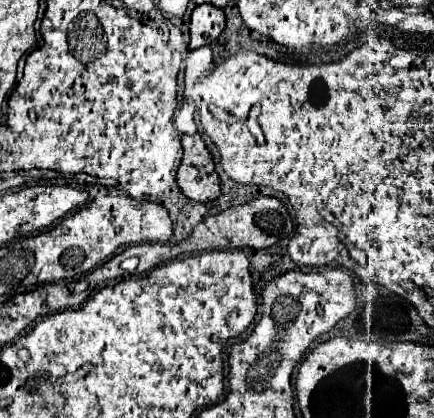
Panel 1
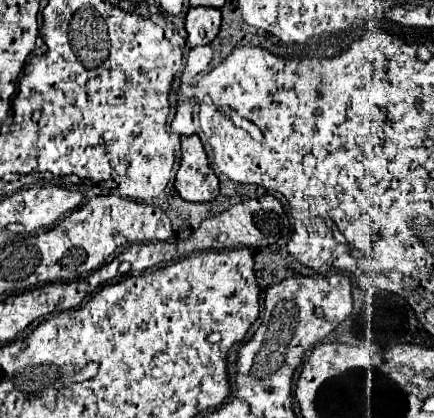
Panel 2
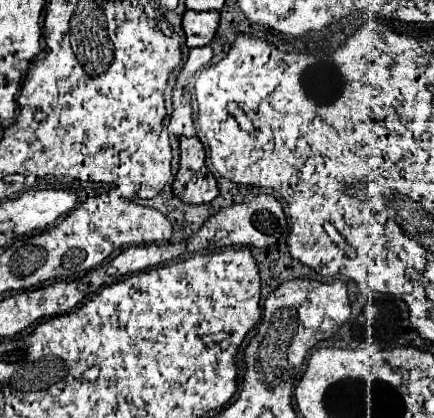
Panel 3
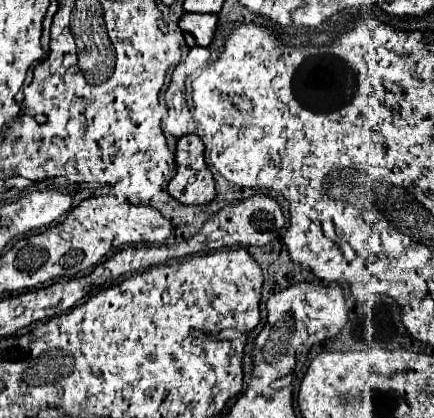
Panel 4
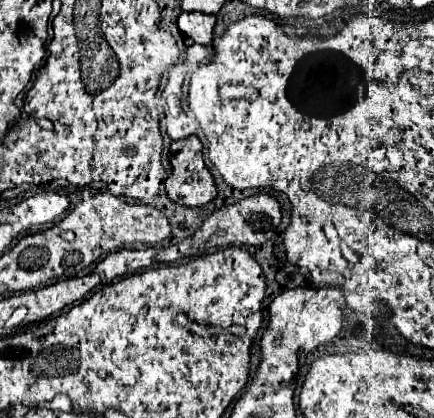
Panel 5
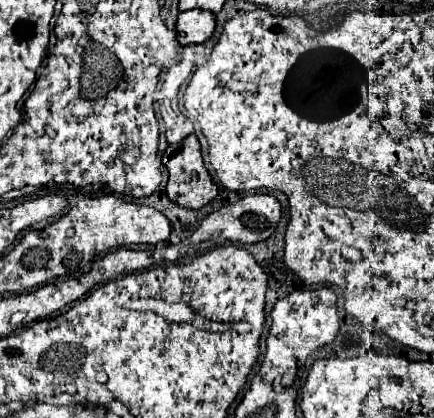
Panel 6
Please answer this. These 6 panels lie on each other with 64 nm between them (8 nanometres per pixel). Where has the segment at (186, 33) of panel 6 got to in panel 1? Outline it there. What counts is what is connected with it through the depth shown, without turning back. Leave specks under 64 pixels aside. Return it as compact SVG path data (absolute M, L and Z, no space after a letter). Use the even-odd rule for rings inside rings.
M212 4L196 6L190 18L190 50L214 42L224 28L226 28L224 10Z

